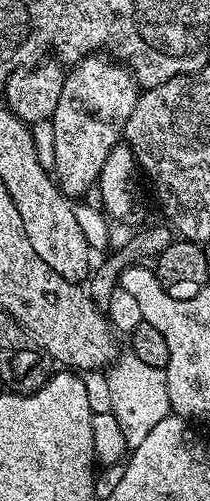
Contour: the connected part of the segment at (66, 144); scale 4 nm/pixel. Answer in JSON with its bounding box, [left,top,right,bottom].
[51,55,139,199]

